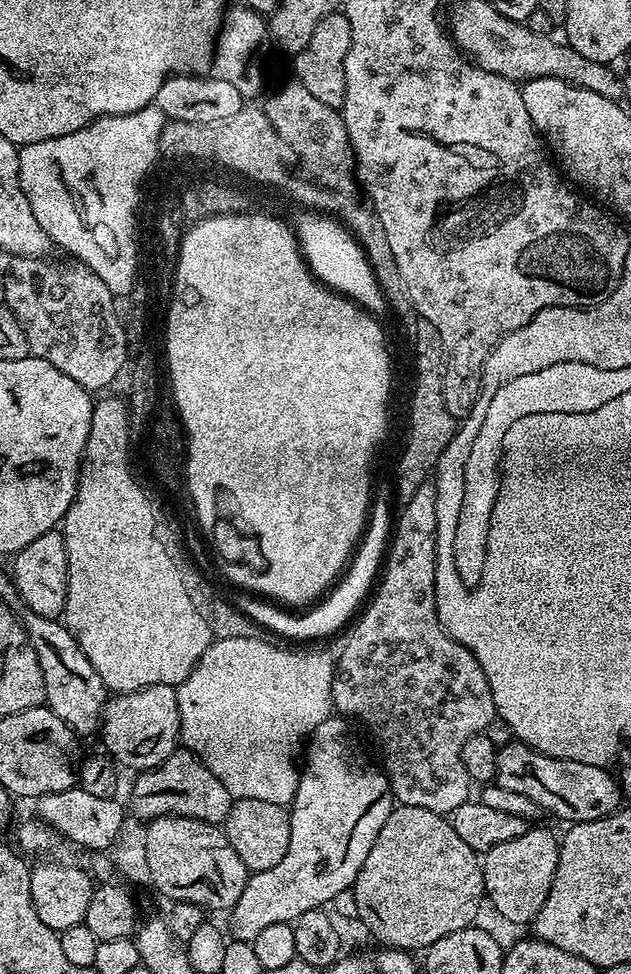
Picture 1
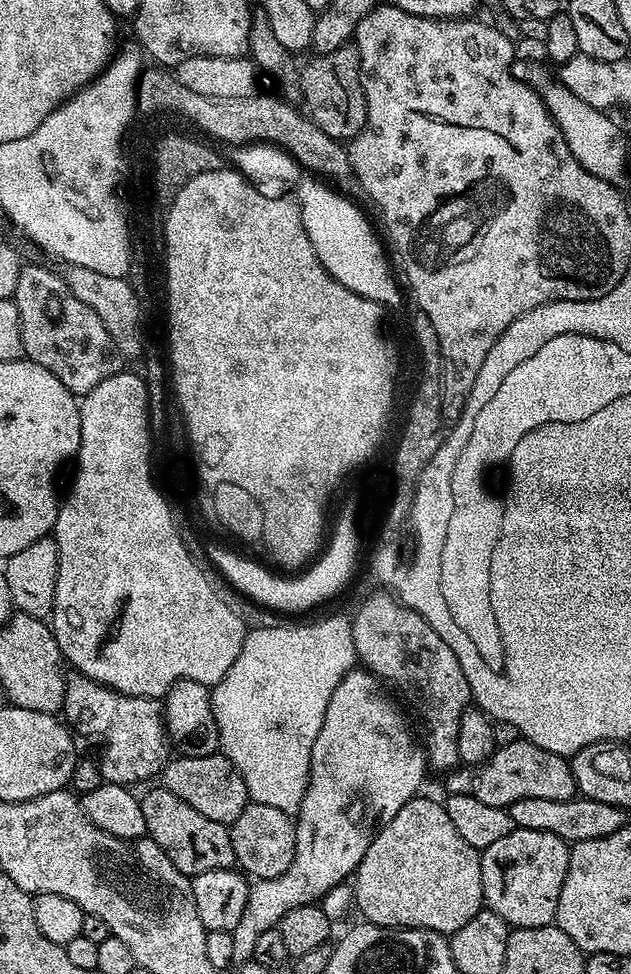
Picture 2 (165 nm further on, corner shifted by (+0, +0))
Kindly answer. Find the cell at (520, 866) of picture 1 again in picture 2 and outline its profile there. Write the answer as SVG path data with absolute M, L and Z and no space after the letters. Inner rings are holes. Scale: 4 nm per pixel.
M513 827L506 838L480 852L484 903L512 928L533 928L553 923L558 910L558 894L566 882L569 841L546 830Z

